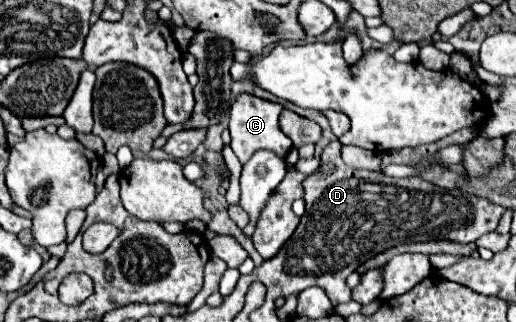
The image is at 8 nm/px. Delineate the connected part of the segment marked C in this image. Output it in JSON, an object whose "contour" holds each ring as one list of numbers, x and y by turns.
{"contour":[[246,92,236,96,236,100,230,108,230,146,240,160,240,164,246,164,256,150,278,152,278,156,282,156,282,158,288,154,288,150,292,148,292,140,278,126,280,112,282,112,282,106,276,102,262,100,258,96,246,94]]}

